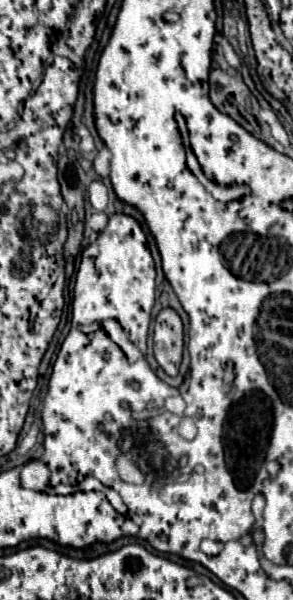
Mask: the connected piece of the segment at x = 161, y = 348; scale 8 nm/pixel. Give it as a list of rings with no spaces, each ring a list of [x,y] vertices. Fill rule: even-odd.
[[[163,308],[155,320],[153,330],[153,352],[159,366],[169,374],[177,376],[183,354],[183,324],[175,310]]]

